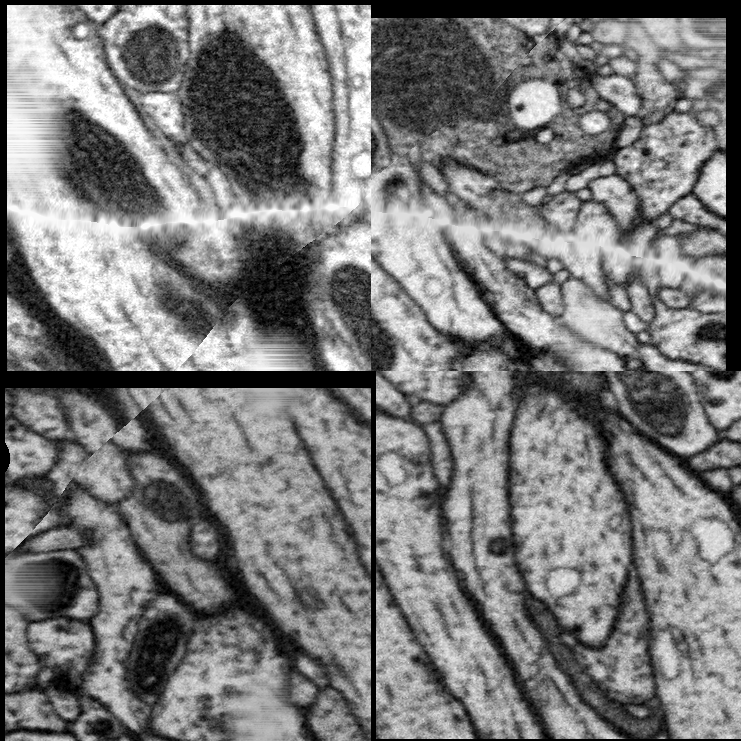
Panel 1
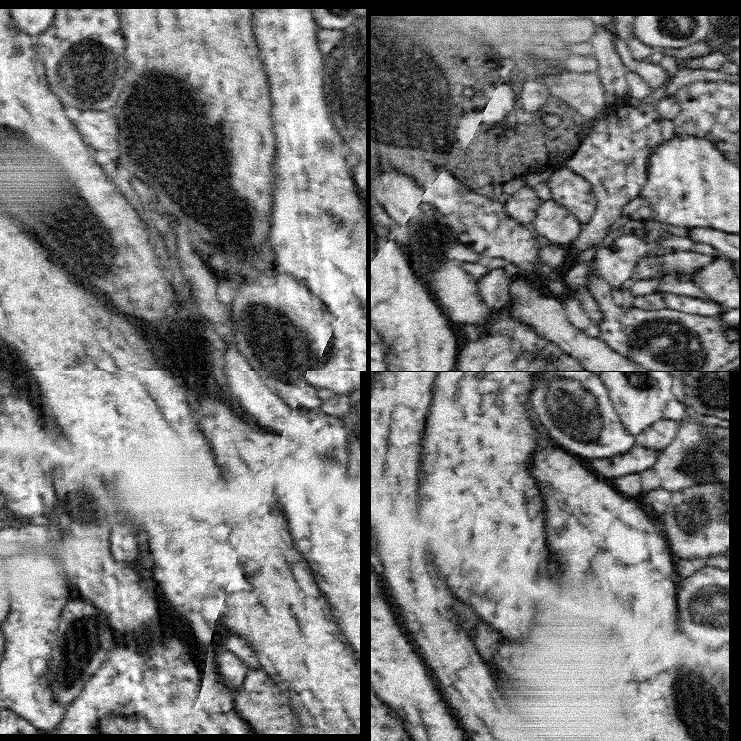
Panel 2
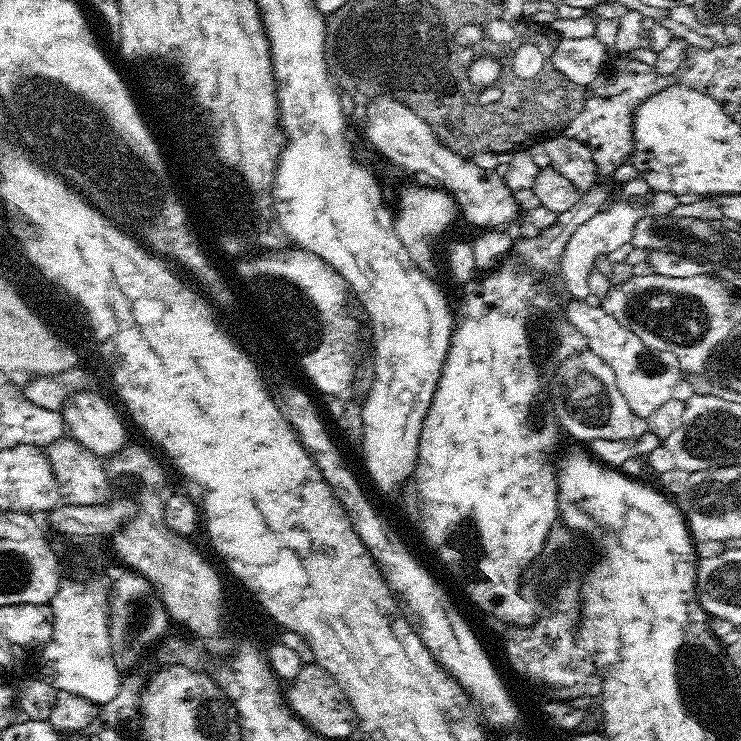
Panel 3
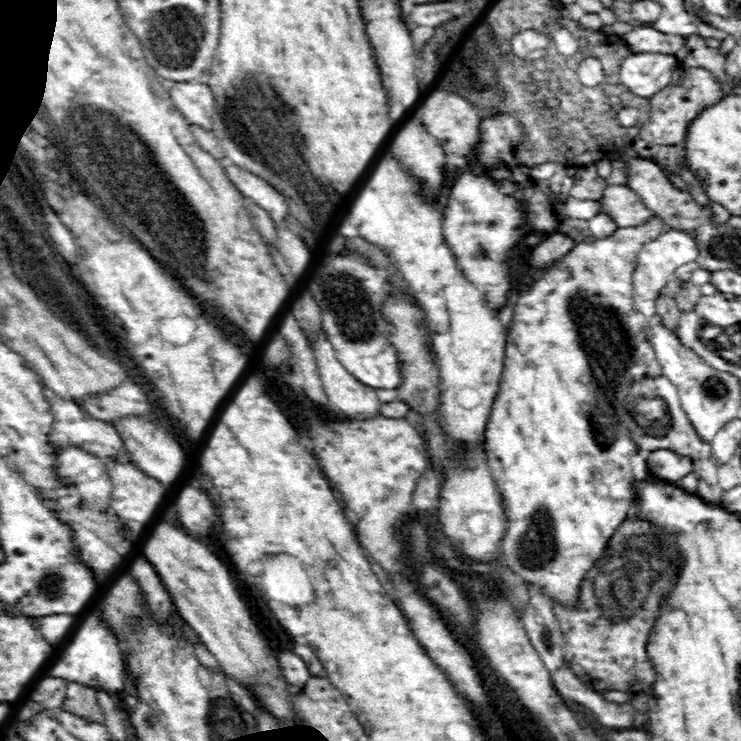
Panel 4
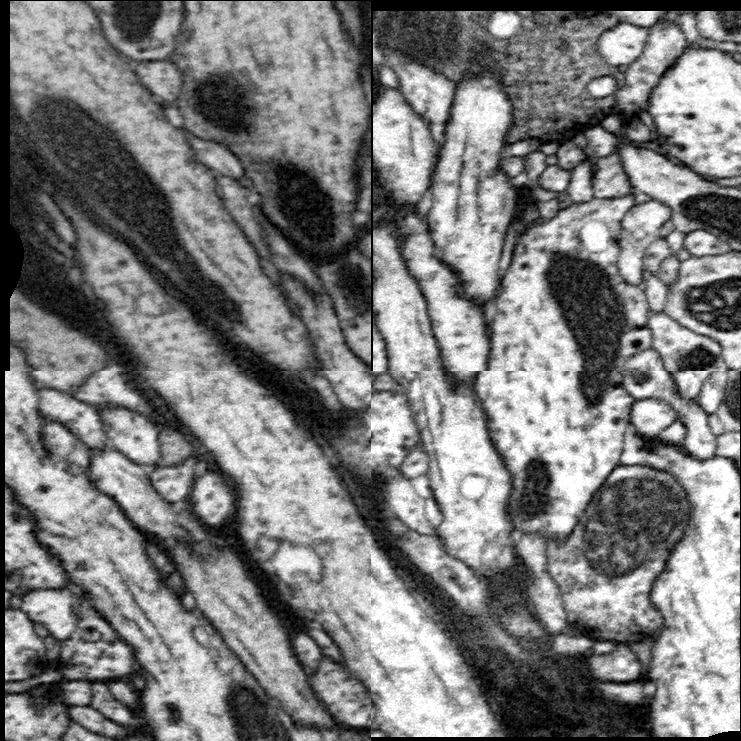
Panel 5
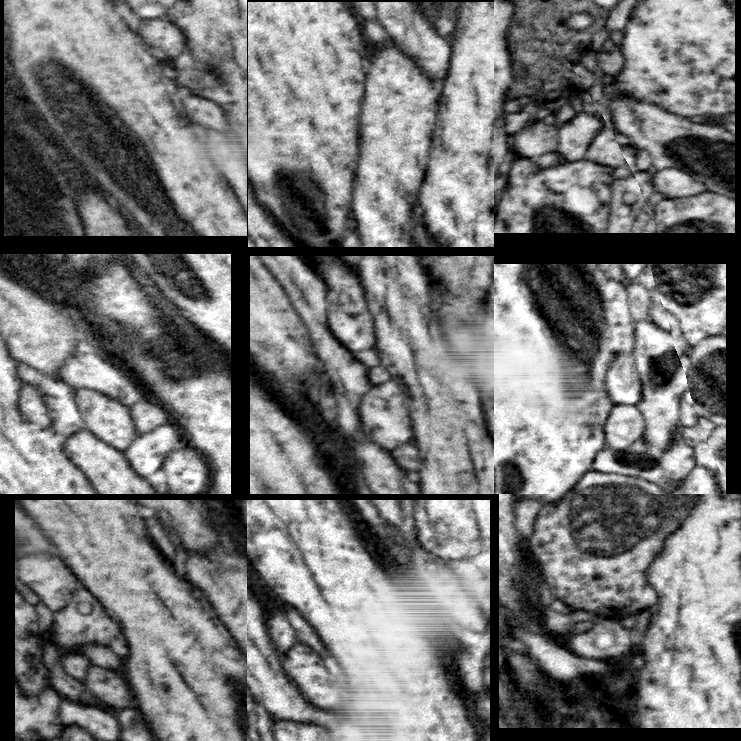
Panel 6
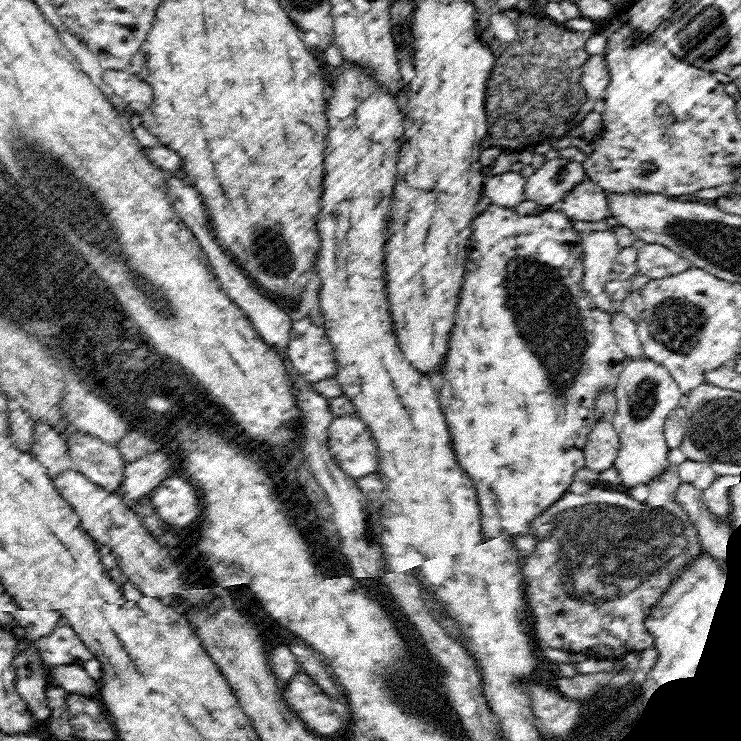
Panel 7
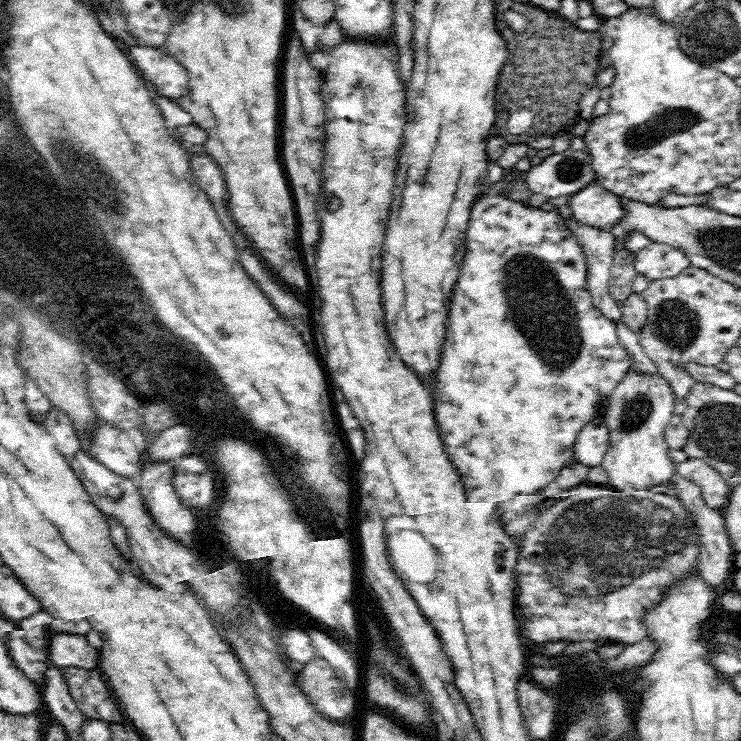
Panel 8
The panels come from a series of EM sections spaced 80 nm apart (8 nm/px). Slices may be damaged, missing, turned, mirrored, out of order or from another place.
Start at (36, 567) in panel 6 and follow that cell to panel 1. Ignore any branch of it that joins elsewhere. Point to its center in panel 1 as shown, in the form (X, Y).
(68, 646)

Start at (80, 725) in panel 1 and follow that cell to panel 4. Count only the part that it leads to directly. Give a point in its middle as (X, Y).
(83, 701)

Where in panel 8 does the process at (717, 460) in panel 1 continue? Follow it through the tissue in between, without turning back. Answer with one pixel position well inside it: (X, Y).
(593, 441)

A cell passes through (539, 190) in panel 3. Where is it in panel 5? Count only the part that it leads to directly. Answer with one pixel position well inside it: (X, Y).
(610, 181)

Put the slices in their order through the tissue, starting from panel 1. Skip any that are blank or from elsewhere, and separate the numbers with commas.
1, 2, 3, 4, 5, 6, 7, 8

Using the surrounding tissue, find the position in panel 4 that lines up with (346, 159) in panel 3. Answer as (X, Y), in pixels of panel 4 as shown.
(407, 158)

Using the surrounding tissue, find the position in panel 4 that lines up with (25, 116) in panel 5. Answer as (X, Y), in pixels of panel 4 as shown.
(57, 127)

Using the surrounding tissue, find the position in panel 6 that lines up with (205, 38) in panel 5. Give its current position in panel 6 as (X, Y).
(203, 0)

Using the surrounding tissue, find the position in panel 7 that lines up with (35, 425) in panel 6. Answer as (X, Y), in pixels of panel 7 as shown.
(18, 459)

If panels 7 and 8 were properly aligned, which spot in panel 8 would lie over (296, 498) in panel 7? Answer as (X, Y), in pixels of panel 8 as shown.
(311, 485)

